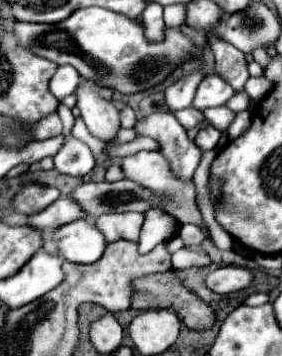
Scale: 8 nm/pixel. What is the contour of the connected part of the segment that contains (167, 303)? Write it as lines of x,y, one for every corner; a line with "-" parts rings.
171,271
165,273
165,281
161,279
161,275
153,273
153,275
145,275
145,277
137,277
135,281
131,281
131,287
133,287
133,293
131,293
131,307
133,309
173,309
179,317
181,317
181,323
187,325
189,329
209,329
217,315
215,315
215,309
205,303
203,299
199,299
195,293
187,291

